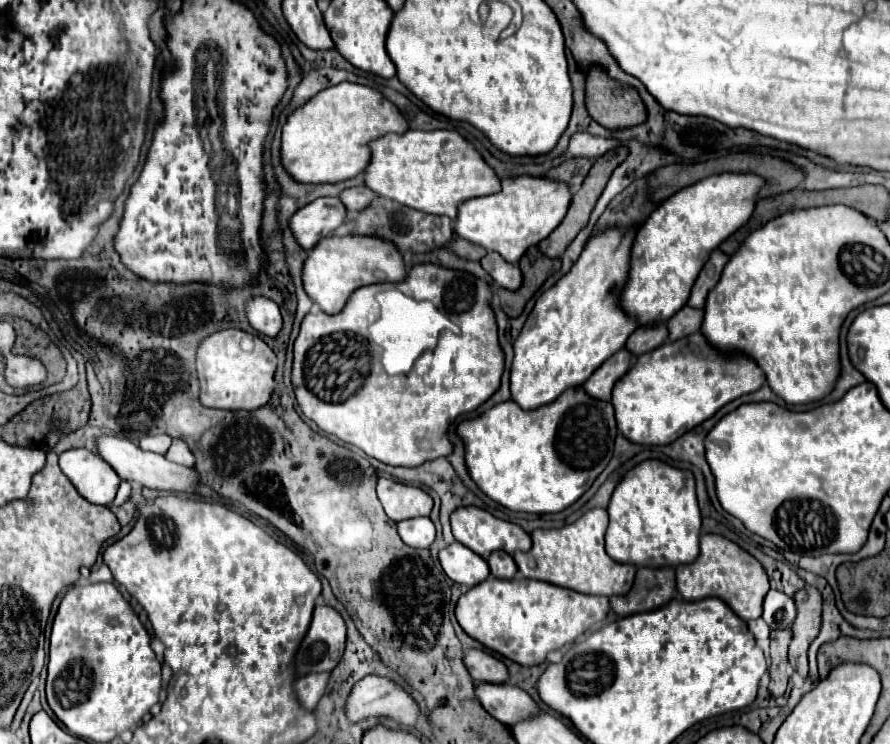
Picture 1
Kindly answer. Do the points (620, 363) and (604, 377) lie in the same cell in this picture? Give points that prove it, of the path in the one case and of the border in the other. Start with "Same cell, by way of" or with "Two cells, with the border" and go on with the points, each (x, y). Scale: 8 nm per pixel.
Same cell, by way of (602, 374)

